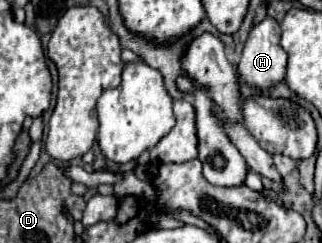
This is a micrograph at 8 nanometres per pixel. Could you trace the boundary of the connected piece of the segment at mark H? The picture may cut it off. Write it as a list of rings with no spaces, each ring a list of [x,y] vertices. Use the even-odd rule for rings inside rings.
[[[264,18],[250,30],[238,64],[238,76],[262,92],[284,80],[286,52],[280,46],[280,24],[274,18]]]

